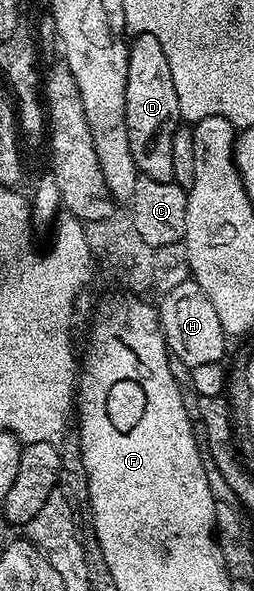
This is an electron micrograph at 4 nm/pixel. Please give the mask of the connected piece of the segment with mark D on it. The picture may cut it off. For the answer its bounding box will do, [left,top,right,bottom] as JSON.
[124,33,183,181]

